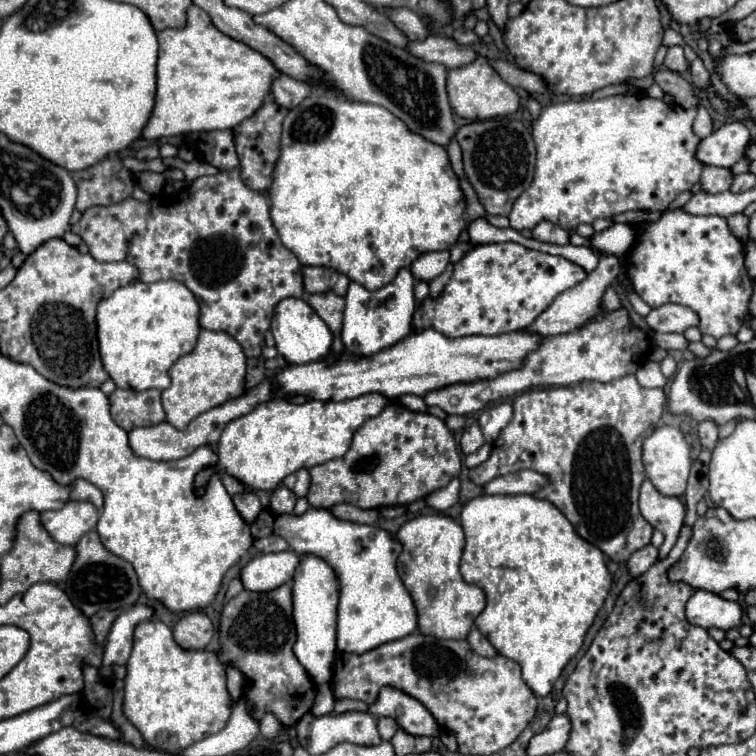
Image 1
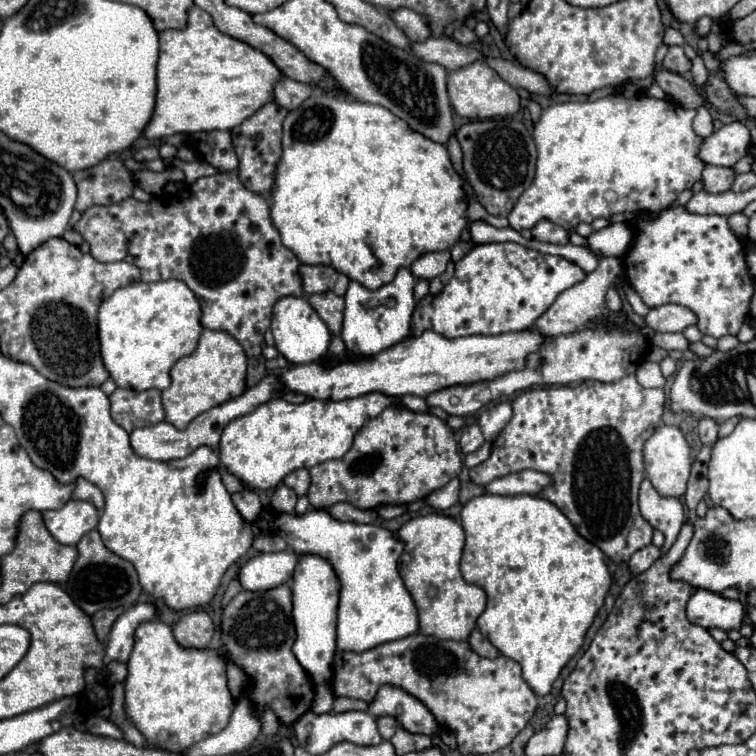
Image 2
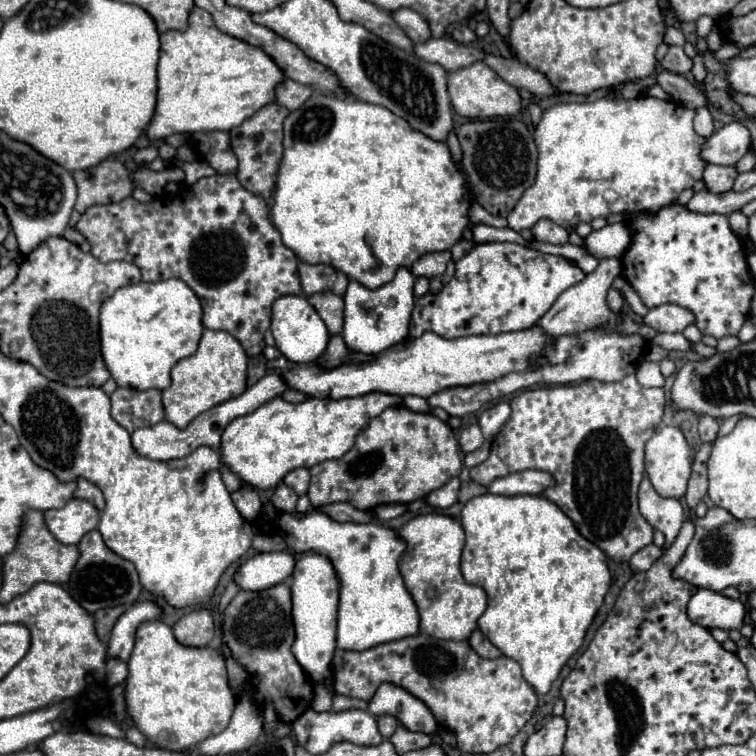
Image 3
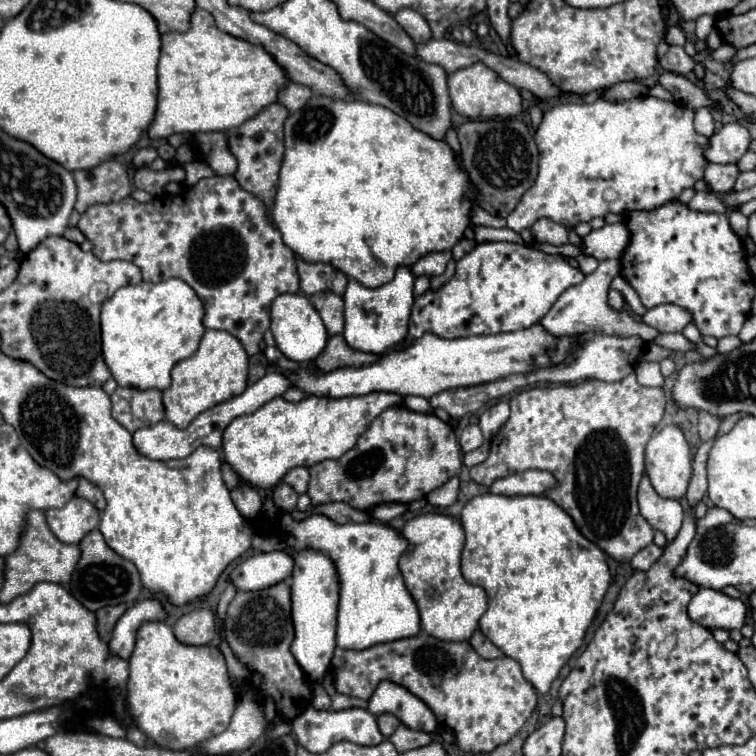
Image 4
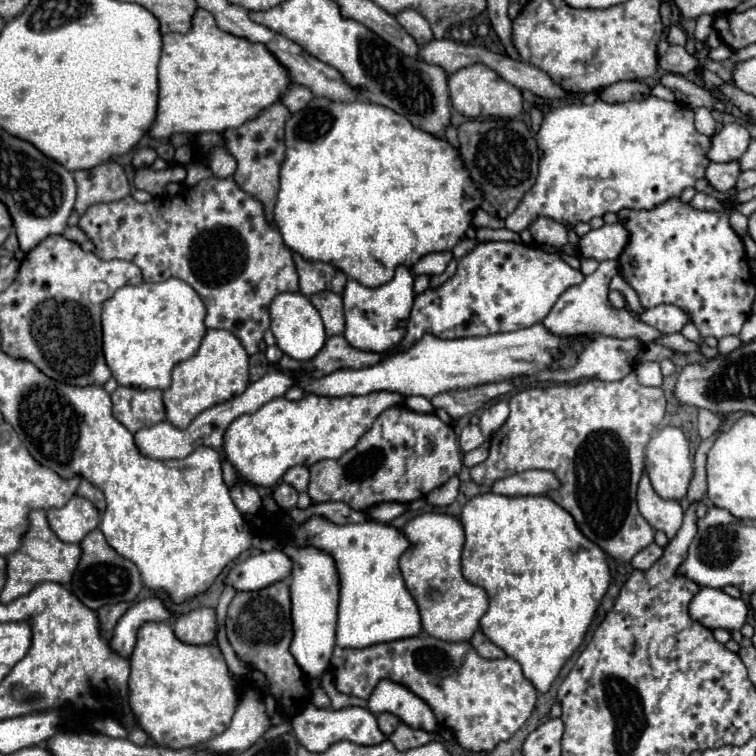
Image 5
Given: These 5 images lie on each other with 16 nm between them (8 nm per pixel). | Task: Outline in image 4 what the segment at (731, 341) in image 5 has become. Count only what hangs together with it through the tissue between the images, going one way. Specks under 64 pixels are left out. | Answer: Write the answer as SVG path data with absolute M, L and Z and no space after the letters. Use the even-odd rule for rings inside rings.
M724 336L724 338L718 340L716 350L722 352L722 354L726 354L726 352L732 352L734 348L738 348L738 346L740 346L740 338L738 336Z

